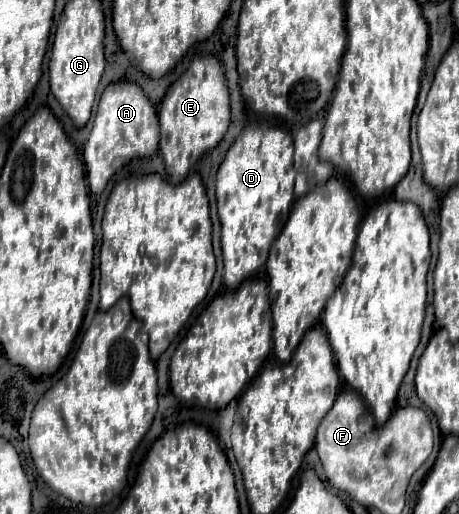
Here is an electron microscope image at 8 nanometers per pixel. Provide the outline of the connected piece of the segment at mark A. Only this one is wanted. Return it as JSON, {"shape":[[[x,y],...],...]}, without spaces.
{"shape":[[[132,82],[110,84],[100,102],[90,138],[84,146],[84,166],[88,174],[88,186],[94,196],[102,194],[110,178],[130,164],[134,158],[150,158],[158,152],[158,116],[156,108],[144,96],[142,88]]]}

